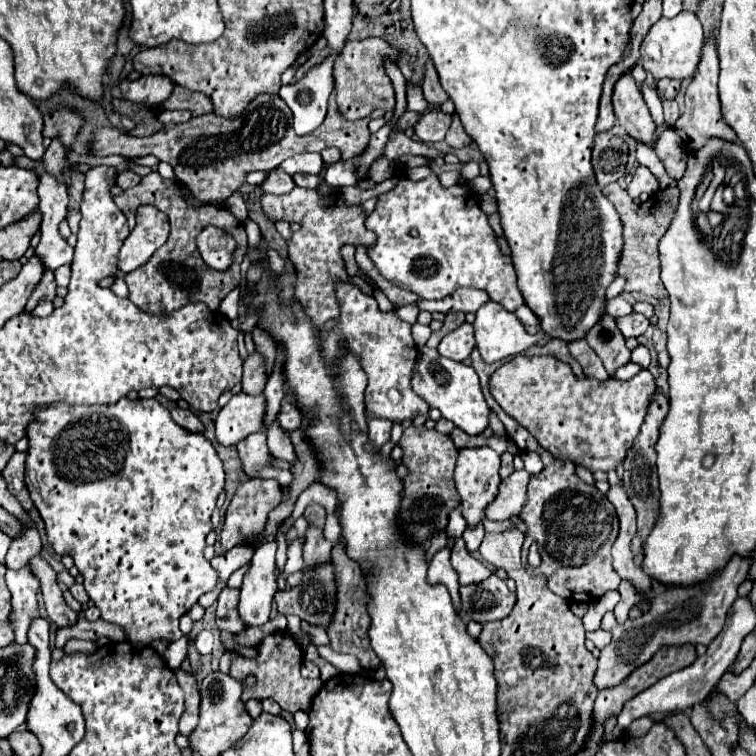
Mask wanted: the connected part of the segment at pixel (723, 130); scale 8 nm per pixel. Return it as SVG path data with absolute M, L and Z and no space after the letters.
M707 37L701 49L701 61L699 67L695 71L695 75L691 77L691 83L687 85L685 91L685 107L689 111L685 111L677 123L675 123L675 131L677 135L685 141L687 149L695 151L699 147L705 145L705 139L709 137L723 137L729 141L735 141L737 135L735 131L731 131L731 127L727 127L723 113L721 113L721 101L719 101L719 91L717 91L717 77L719 77L719 59L717 59L717 45L713 41L713 37Z

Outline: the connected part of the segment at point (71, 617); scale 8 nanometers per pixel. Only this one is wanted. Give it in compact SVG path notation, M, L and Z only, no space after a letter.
M41 555L33 557L29 561L33 573L39 577L41 581L41 591L43 591L43 601L45 601L45 609L47 609L47 617L59 627L71 627L77 623L77 613L71 611L63 599L63 593L57 585L57 577L55 571L47 565L47 561L43 561Z

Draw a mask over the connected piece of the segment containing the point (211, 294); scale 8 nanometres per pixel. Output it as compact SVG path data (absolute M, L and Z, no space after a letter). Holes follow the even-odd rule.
M151 171L149 175L145 175L141 179L141 183L137 187L127 189L121 197L115 197L115 203L125 213L129 227L135 227L135 209L141 203L153 205L159 211L163 211L165 215L169 215L171 235L169 235L167 243L163 247L159 247L145 265L141 265L139 269L135 269L133 273L129 273L125 277L127 285L129 285L129 301L133 301L137 307L141 307L141 311L145 311L149 315L169 315L171 311L185 307L189 303L205 303L211 311L217 311L219 303L225 299L225 295L229 291L233 291L233 287L241 281L239 265L247 251L247 235L243 229L243 223L223 205L195 207L195 205L191 205L189 197L191 197L191 191L185 183L163 179L157 171ZM209 225L225 229L237 241L237 249L233 251L233 265L227 271L215 271L215 269L207 267L199 255L195 239L197 239L199 231Z

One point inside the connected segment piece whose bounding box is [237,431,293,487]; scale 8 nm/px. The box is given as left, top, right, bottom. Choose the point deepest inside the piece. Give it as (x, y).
(253, 451)

